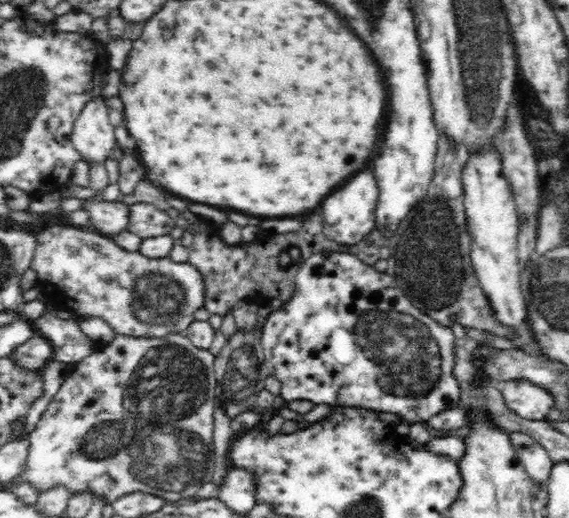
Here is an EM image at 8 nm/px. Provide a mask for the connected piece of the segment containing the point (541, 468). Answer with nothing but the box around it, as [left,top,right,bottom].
[509,432,552,484]

